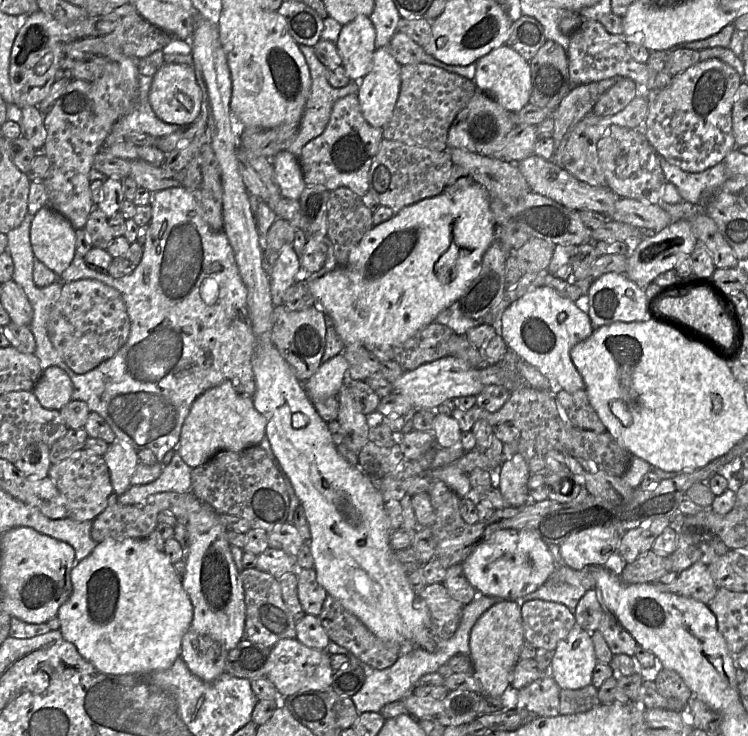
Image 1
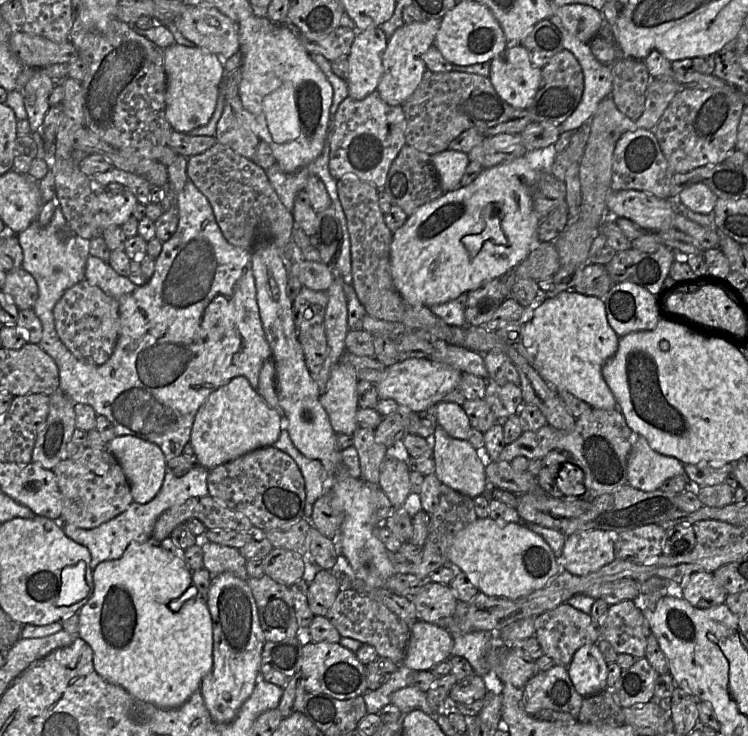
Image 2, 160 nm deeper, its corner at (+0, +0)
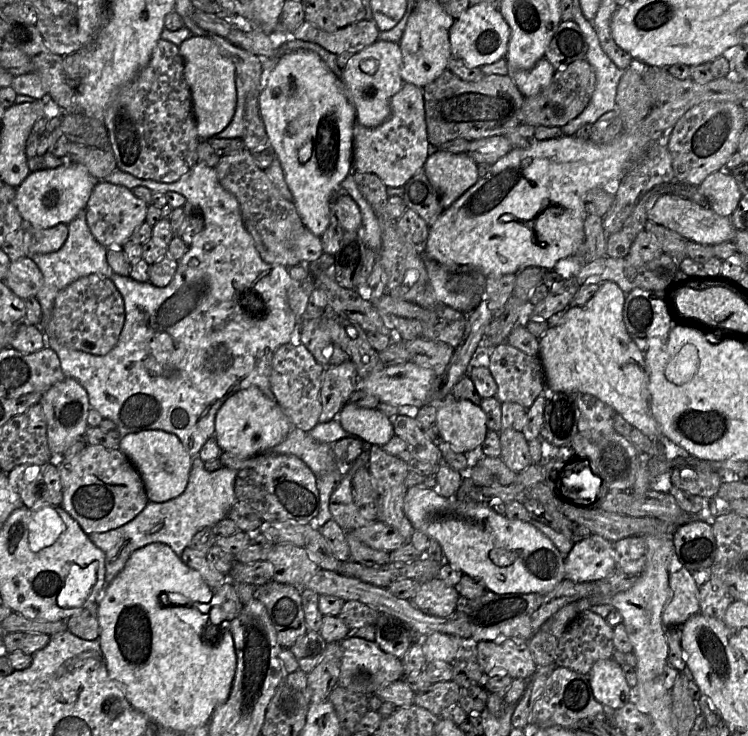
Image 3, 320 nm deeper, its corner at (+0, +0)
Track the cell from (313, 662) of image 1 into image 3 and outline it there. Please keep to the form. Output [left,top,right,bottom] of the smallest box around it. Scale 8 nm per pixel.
[338,636,405,694]

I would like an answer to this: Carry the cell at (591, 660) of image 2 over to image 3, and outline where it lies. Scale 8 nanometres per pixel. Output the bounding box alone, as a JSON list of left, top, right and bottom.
[588,660,633,711]

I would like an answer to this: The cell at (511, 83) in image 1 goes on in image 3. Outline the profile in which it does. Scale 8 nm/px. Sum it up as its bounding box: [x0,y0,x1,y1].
[509,58,555,98]

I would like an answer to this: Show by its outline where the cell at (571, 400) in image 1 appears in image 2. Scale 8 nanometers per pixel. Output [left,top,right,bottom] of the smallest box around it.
[497,408,638,500]

